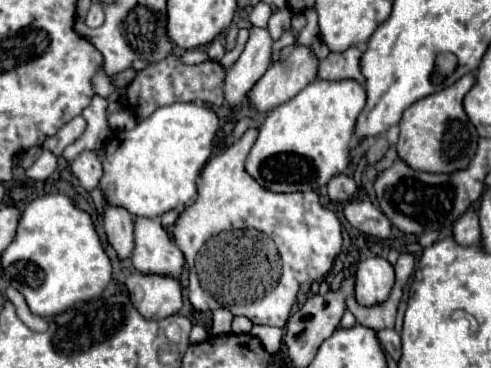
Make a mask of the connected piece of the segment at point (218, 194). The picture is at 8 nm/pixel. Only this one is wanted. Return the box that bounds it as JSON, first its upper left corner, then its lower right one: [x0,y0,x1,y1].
[173,127,341,327]

